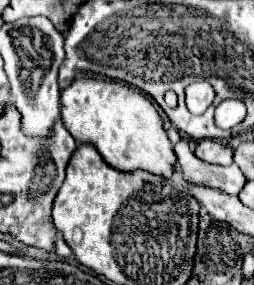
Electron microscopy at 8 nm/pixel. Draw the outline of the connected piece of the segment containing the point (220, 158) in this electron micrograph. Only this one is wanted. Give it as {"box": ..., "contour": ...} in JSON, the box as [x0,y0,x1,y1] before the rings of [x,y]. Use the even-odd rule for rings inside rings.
{"box":[196,139,232,165],"contour":[[[204,139],[196,145],[196,157],[208,163],[216,163],[216,165],[230,165],[232,163],[232,149],[224,143],[218,141],[210,141]]]}

